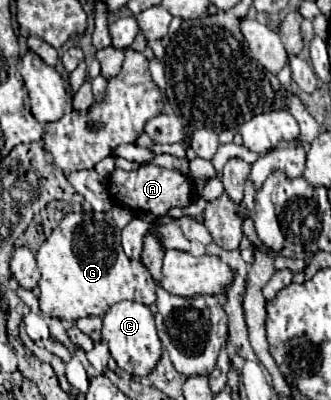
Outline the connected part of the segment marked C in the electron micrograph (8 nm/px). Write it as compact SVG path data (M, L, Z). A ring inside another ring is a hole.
M117 302L103 316L103 340L107 340L109 352L115 358L117 366L133 376L147 376L157 366L163 346L157 336L155 320L151 310L141 302Z

